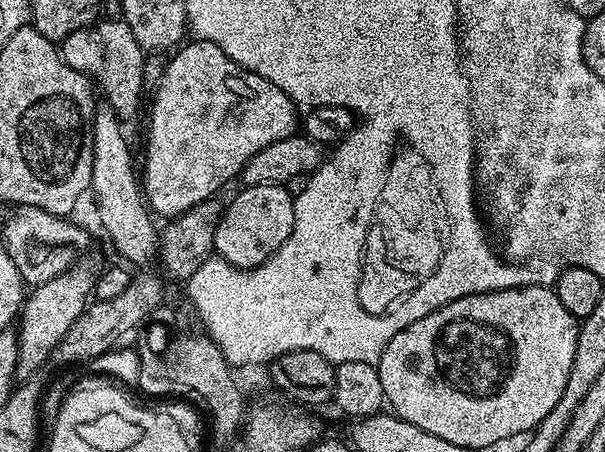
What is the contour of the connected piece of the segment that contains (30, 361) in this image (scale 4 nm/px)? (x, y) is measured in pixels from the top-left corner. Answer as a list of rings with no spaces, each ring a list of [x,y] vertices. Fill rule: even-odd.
[[[77,265],[48,282],[37,284],[25,298],[18,319],[19,341],[16,376],[19,380],[31,378],[52,356],[52,351],[66,335],[66,330],[81,316],[95,290],[95,274],[90,268]]]

